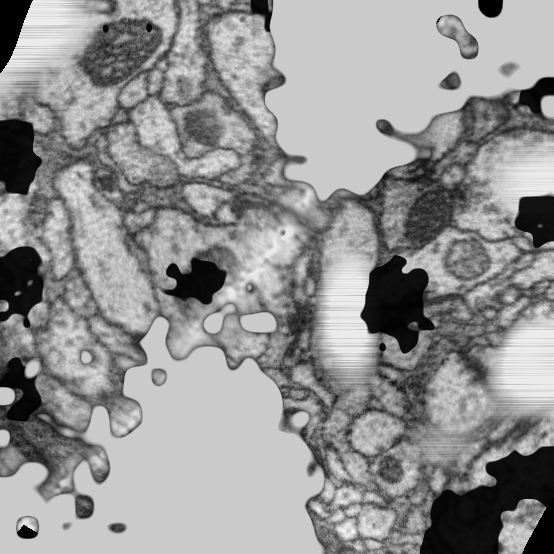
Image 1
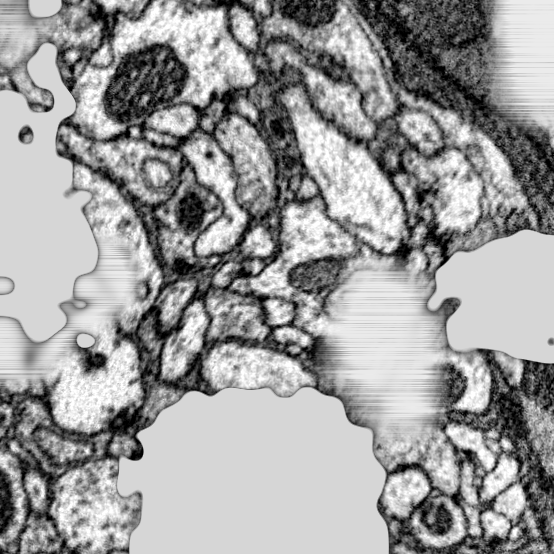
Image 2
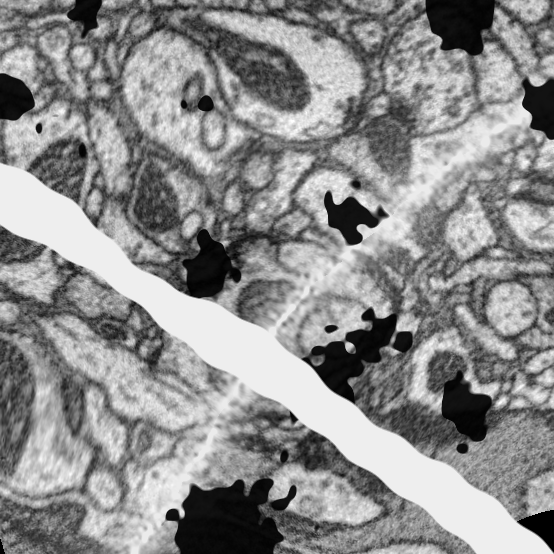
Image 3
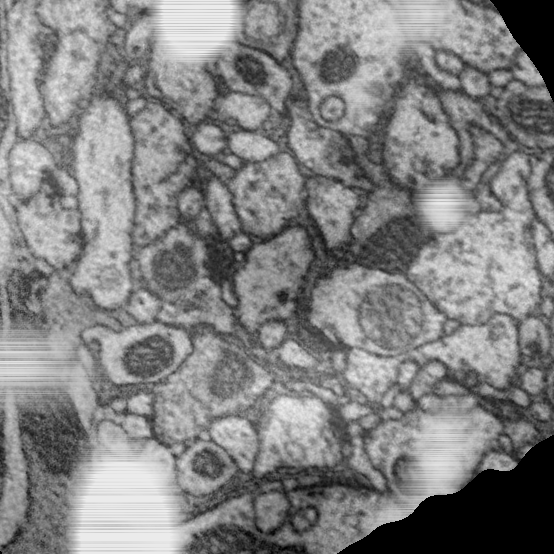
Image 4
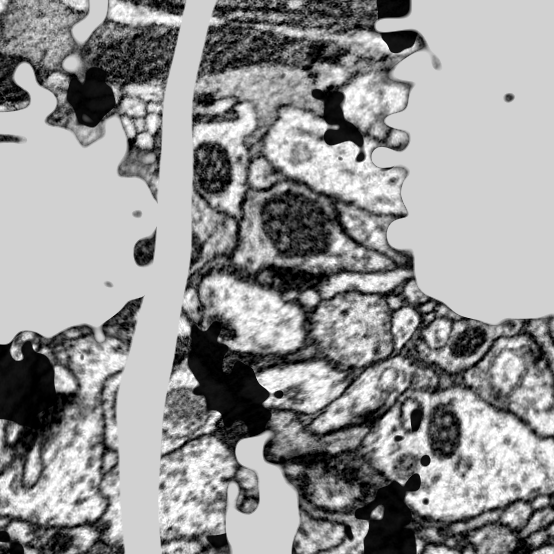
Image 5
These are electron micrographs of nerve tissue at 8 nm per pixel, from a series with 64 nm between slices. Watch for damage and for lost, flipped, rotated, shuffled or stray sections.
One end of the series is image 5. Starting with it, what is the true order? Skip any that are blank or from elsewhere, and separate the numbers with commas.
5, 4, 2, 1, 3

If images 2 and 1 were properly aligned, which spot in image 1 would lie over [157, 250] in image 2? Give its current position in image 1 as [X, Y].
[249, 123]

